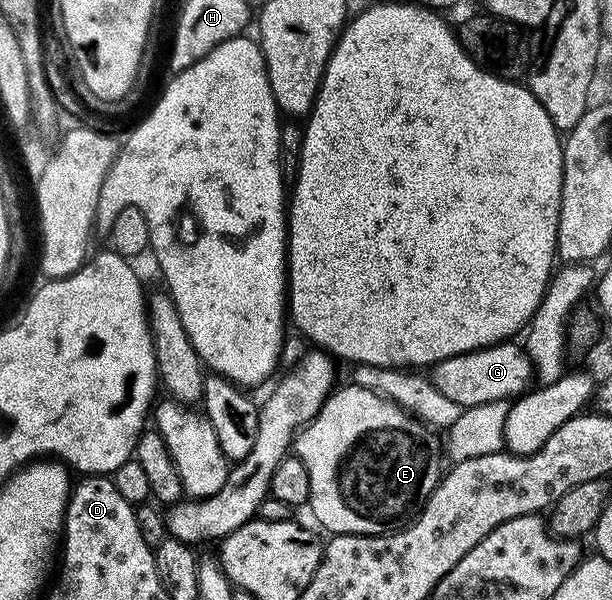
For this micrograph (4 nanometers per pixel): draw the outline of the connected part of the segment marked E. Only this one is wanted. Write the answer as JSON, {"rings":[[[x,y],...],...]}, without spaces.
{"rings":[[[352,382],[349,388],[337,387],[329,396],[328,400],[318,410],[318,414],[305,428],[296,433],[294,441],[295,455],[306,466],[306,474],[310,474],[310,494],[308,495],[307,507],[312,508],[312,516],[328,531],[328,534],[343,534],[346,536],[385,536],[387,532],[399,532],[405,524],[416,519],[420,509],[430,498],[430,494],[440,485],[442,467],[440,468],[440,456],[442,460],[442,440],[431,427],[428,427],[415,416],[404,411],[387,397],[368,388],[361,388],[359,383]]]}

